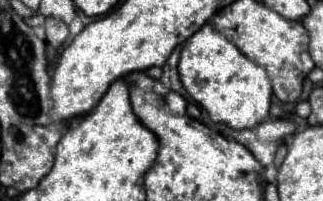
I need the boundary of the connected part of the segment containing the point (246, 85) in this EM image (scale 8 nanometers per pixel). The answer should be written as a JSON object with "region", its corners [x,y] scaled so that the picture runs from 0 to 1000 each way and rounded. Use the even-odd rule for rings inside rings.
{"region":[[[638,109],[563,219],[551,388],[570,448],[613,498],[669,607],[749,647],[786,637],[830,577],[842,428],[817,328],[743,259],[706,189],[693,189],[693,169],[681,169],[681,149],[669,149],[669,129],[656,129],[656,109]]]}

